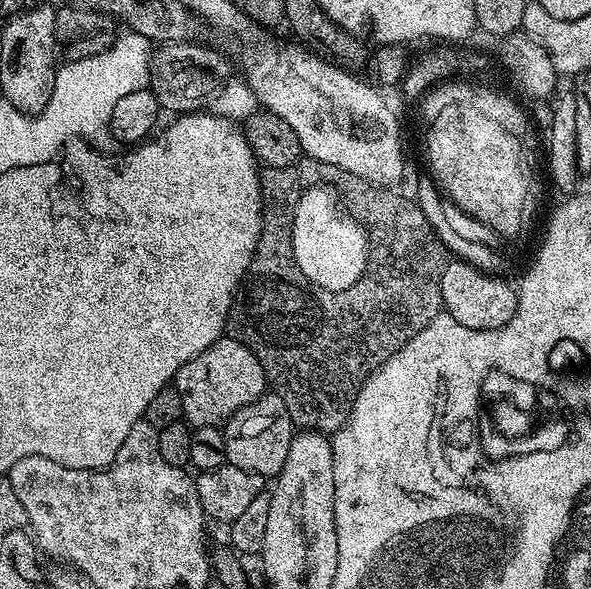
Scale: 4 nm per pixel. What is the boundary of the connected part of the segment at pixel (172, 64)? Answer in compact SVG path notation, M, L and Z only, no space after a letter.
M197 41L167 42L153 51L148 89L154 93L163 111L174 110L175 115L201 111L205 107L202 105L227 85L231 75L225 56L198 45Z

